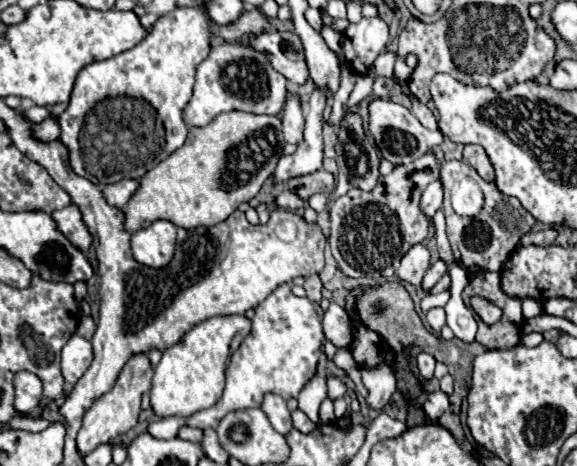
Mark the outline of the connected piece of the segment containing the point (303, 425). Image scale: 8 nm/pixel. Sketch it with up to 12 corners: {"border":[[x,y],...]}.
{"border":[[302,410],[292,412],[292,422],[300,432],[312,432],[312,422]]}

